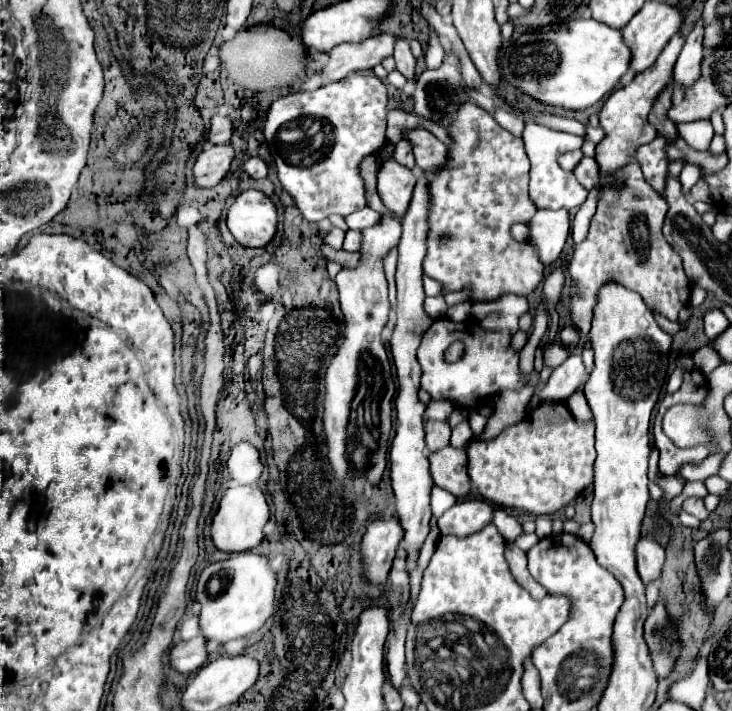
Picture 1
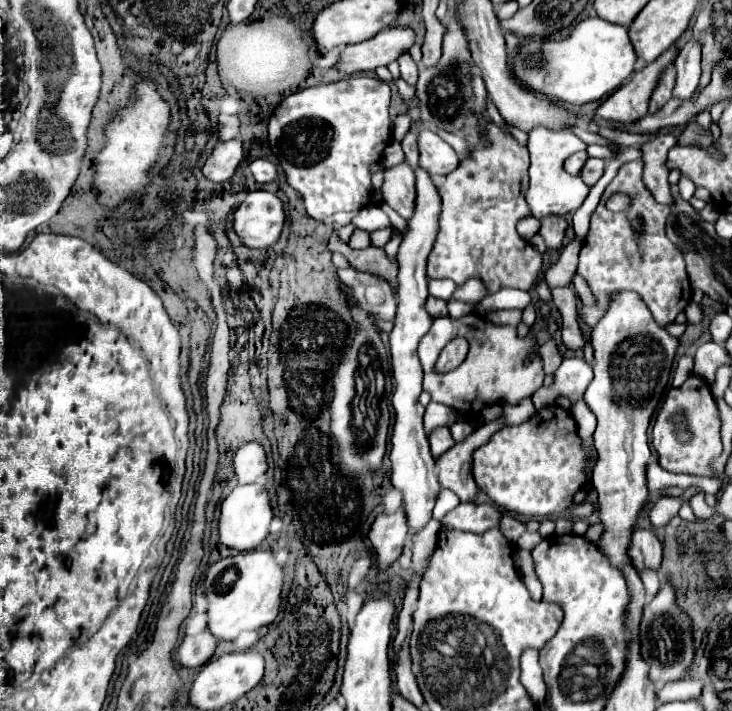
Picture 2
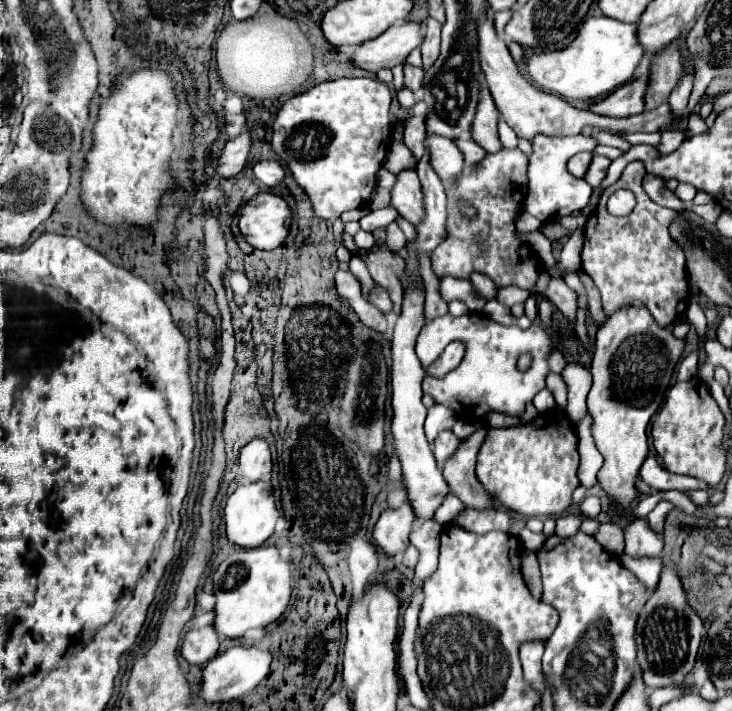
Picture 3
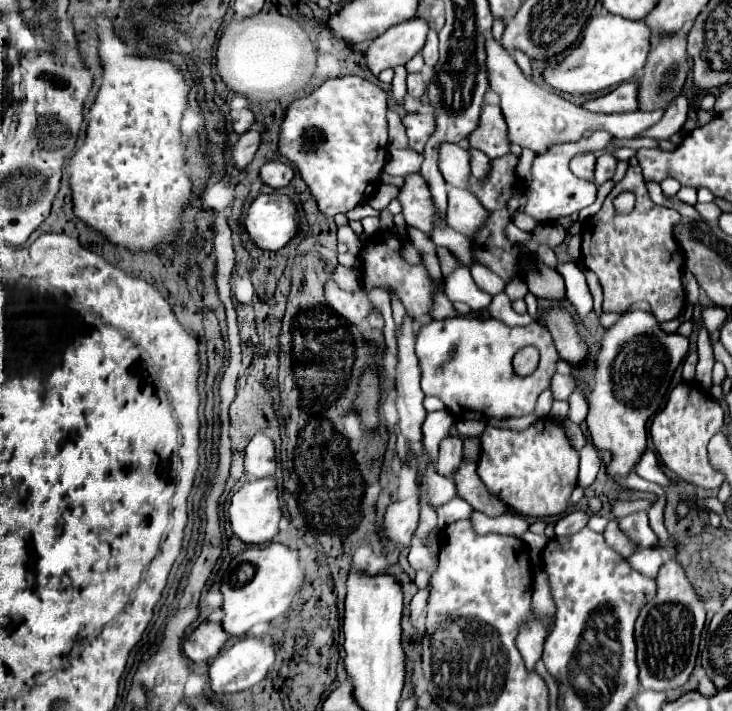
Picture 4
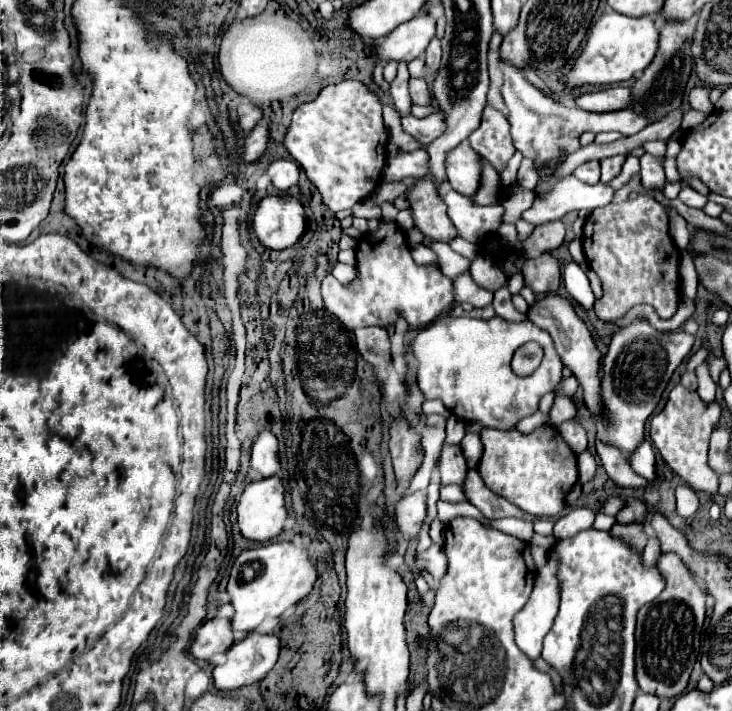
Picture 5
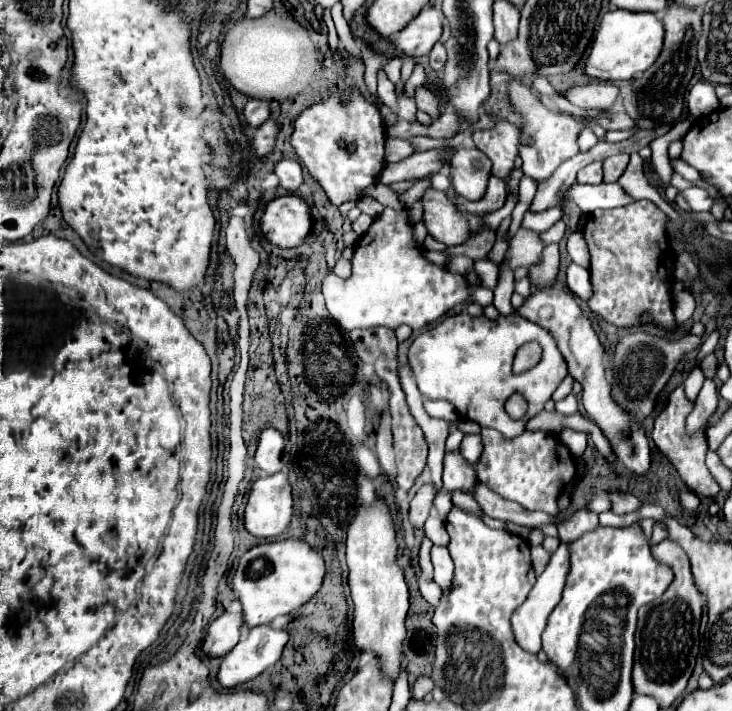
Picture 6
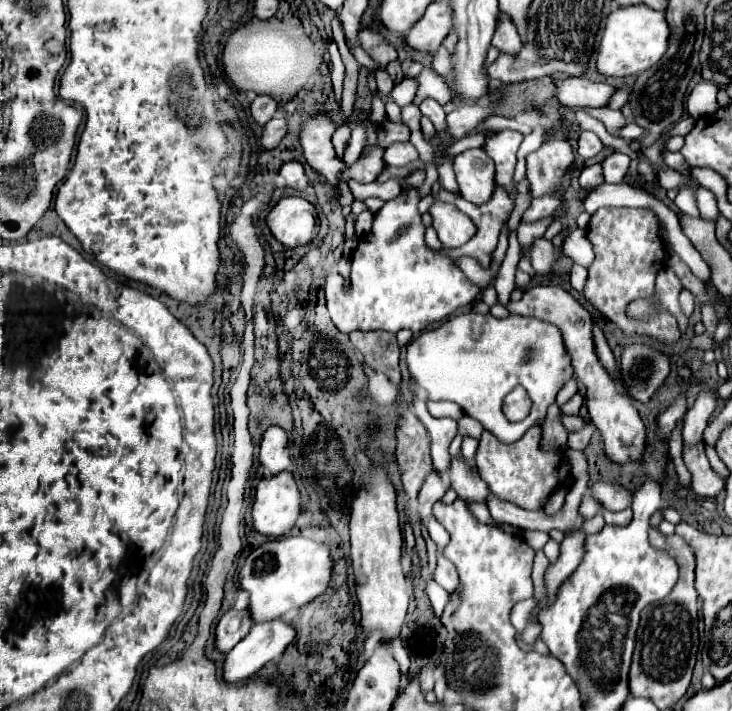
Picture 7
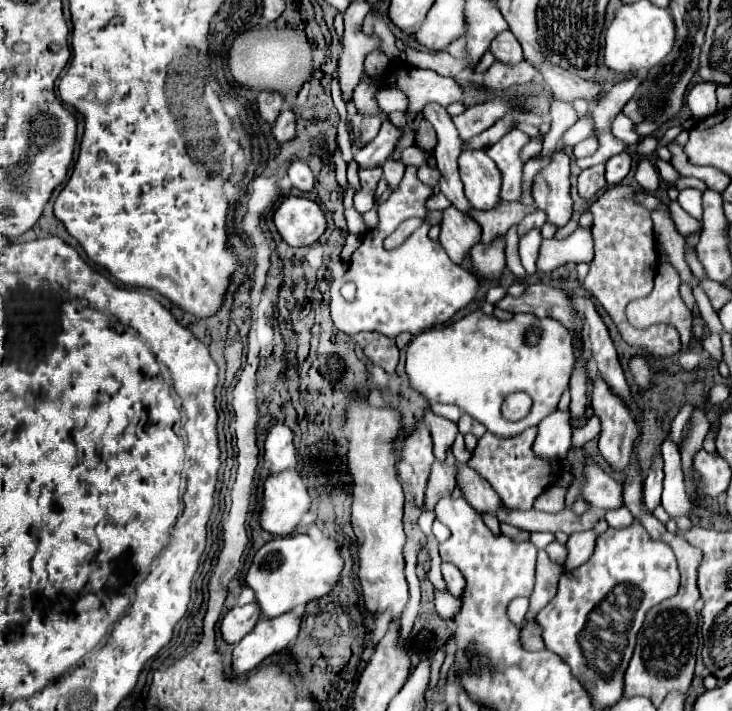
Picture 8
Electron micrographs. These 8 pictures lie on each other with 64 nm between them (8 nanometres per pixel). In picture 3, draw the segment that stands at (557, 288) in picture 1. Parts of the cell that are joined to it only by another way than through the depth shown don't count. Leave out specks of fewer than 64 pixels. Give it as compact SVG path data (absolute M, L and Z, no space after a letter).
M576 230L568 242L564 244L562 248L562 254L560 254L560 260L558 264L548 270L552 276L562 276L564 270L570 270L570 272L576 272L580 268L580 248L582 248L582 230Z

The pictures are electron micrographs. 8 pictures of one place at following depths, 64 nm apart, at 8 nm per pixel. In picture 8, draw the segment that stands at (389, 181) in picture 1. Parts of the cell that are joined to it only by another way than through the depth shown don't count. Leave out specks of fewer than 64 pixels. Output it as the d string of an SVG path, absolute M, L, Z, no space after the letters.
M454 206L446 208L444 220L442 220L440 244L444 246L452 262L462 266L464 258L470 254L472 246L478 242L480 242L480 226L476 224L476 220L458 212Z

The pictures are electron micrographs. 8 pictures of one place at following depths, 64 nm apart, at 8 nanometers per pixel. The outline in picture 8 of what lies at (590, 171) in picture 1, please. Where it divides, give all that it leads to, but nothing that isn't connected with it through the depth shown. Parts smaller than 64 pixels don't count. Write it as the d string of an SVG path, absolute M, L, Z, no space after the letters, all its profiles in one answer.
M628 152L616 154L616 156L612 156L612 158L606 162L606 180L608 180L610 186L620 184L620 182L628 176L628 172L630 172L630 162L632 162L632 158L630 158Z

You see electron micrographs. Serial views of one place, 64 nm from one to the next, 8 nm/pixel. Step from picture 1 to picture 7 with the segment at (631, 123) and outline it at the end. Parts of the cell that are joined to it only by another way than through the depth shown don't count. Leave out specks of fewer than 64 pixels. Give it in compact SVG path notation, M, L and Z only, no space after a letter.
M552 72L550 78L556 84L556 96L562 106L588 106L588 108L600 108L608 104L614 86L590 82L586 78L568 76L564 72Z

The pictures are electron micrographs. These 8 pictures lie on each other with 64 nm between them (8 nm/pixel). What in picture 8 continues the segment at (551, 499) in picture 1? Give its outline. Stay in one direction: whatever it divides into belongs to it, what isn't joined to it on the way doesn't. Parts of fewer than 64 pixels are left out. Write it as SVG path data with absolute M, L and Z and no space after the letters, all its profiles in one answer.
M526 428L524 432L510 436L510 438L500 438L492 432L486 432L478 440L478 446L474 448L472 458L468 460L468 466L474 468L484 480L490 482L490 486L500 494L500 498L504 500L504 504L508 508L530 510L534 500L560 474L560 462L558 460L542 460L534 454L532 444L534 444L536 432L538 432L538 428Z

